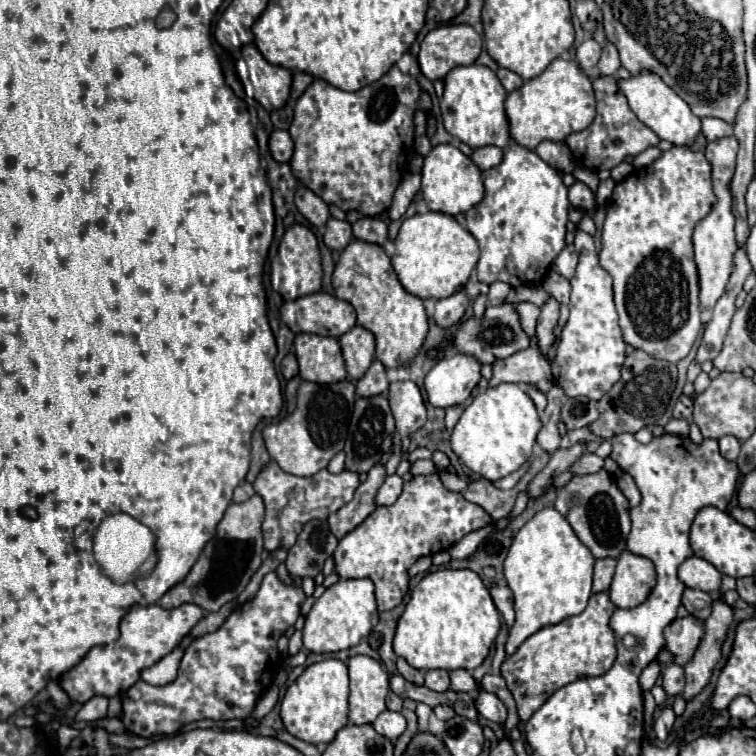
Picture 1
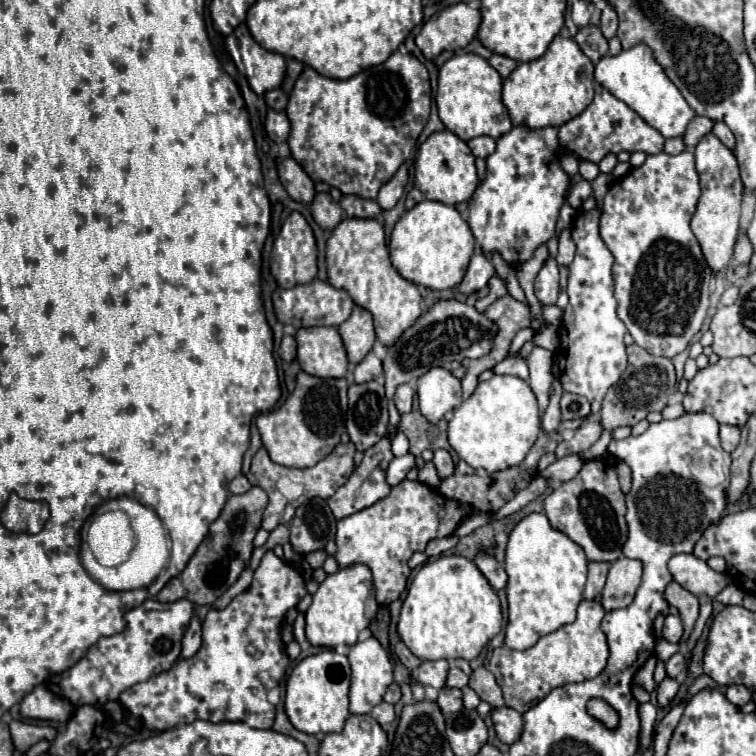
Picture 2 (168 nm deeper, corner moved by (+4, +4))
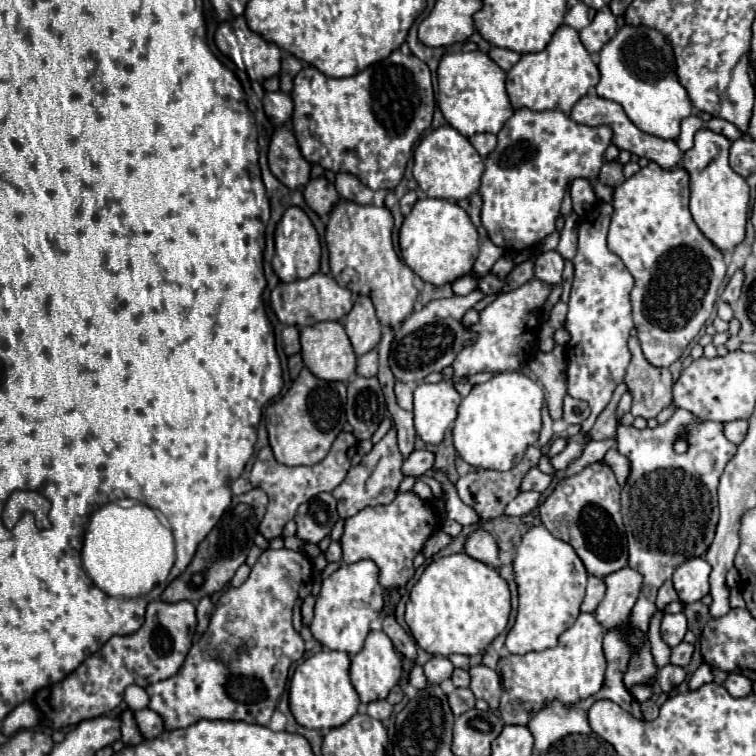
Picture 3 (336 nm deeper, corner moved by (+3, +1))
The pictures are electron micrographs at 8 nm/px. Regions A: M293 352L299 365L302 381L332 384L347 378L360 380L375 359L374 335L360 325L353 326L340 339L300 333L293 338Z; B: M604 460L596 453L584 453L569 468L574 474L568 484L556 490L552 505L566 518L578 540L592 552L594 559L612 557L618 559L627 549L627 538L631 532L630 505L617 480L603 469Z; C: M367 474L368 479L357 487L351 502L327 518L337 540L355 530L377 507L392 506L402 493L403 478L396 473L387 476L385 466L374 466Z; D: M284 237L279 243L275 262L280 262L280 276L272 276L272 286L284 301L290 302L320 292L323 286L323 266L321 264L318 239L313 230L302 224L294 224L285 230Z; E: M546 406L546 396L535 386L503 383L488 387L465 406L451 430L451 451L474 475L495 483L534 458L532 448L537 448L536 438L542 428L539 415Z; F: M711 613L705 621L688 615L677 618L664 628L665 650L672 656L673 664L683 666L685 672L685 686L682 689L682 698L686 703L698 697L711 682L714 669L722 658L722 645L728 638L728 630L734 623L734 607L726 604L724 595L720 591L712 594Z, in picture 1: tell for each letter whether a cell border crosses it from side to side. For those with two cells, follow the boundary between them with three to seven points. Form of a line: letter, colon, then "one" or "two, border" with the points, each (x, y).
A: two, border (338, 339), (345, 372), (348, 377)
B: two, border (602, 469), (593, 473), (574, 475)
C: two, border (387, 476), (376, 490), (374, 503), (377, 506)
D: one
E: two, border (525, 387), (527, 395), (539, 414)
F: two, border (705, 621), (704, 632), (692, 653), (692, 657), (683, 666)

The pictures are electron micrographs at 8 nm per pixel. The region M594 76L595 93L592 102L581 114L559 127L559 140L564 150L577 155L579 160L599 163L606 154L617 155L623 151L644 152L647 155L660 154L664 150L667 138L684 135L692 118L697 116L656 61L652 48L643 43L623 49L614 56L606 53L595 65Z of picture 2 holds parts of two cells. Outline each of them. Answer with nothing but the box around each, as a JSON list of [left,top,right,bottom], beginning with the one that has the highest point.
[[595,43,697,138],[559,83,667,163]]

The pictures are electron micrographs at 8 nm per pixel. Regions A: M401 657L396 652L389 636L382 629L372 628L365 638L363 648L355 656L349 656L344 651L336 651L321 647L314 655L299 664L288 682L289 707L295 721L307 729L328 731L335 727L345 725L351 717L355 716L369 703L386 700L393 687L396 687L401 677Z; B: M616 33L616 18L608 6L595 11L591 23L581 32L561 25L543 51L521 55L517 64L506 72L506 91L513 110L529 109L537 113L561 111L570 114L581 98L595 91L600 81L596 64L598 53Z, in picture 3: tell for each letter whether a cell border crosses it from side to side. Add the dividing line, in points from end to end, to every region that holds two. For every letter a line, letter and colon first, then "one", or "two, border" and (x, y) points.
A: two, border (351, 657), (348, 671), (349, 680), (361, 707)
B: two, border (579, 32), (580, 42), (596, 57)

